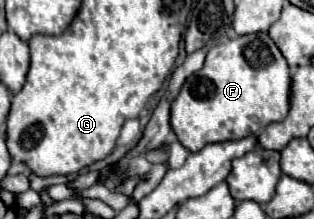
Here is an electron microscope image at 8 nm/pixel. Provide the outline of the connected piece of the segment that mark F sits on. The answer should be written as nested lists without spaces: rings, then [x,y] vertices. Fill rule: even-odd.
[[[268,33],[228,39],[214,45],[206,55],[204,67],[182,85],[180,95],[172,103],[172,131],[192,153],[208,143],[256,135],[288,115],[290,85],[288,63]]]

